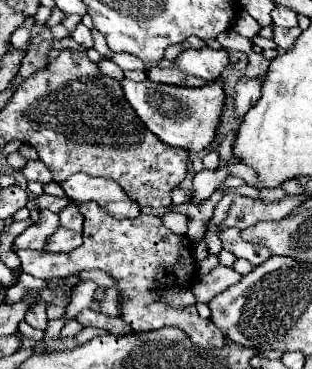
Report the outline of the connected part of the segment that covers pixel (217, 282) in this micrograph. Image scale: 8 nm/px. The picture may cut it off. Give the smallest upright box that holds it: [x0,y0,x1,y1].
[190,265,242,303]

